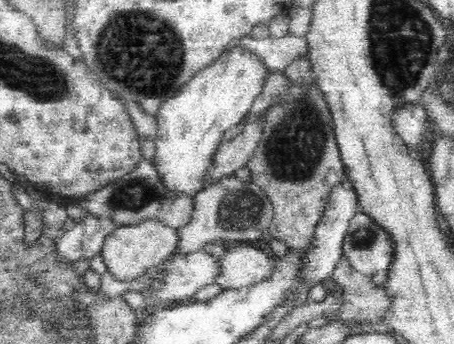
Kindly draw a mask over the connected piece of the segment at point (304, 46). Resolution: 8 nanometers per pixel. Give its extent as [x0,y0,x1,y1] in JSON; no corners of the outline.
[239,33,308,73]

